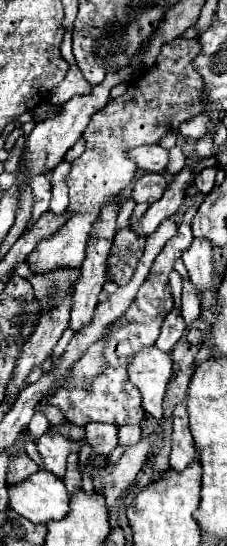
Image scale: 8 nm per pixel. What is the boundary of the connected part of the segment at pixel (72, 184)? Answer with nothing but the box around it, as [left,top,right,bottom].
[27,38,203,274]

